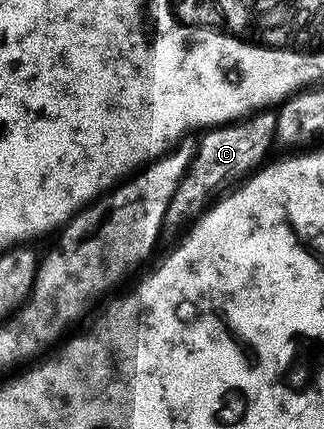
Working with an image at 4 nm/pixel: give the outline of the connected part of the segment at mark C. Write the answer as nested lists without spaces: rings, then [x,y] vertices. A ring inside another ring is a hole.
[[[262,109],[232,123],[208,128],[200,138],[196,140],[197,151],[193,154],[193,160],[189,162],[185,176],[179,181],[167,205],[164,222],[166,228],[184,228],[192,224],[210,206],[211,200],[218,194],[216,191],[224,183],[236,184],[258,170],[266,162],[265,154],[268,153],[269,146],[274,146],[277,138],[277,117],[272,110]]]

